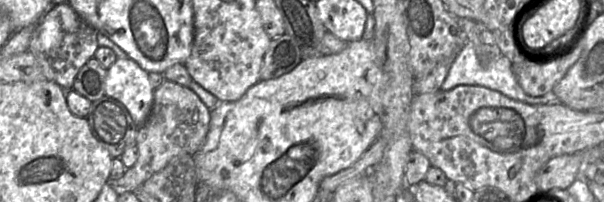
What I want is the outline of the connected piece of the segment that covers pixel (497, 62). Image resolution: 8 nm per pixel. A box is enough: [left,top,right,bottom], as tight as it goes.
[441,41,557,105]

